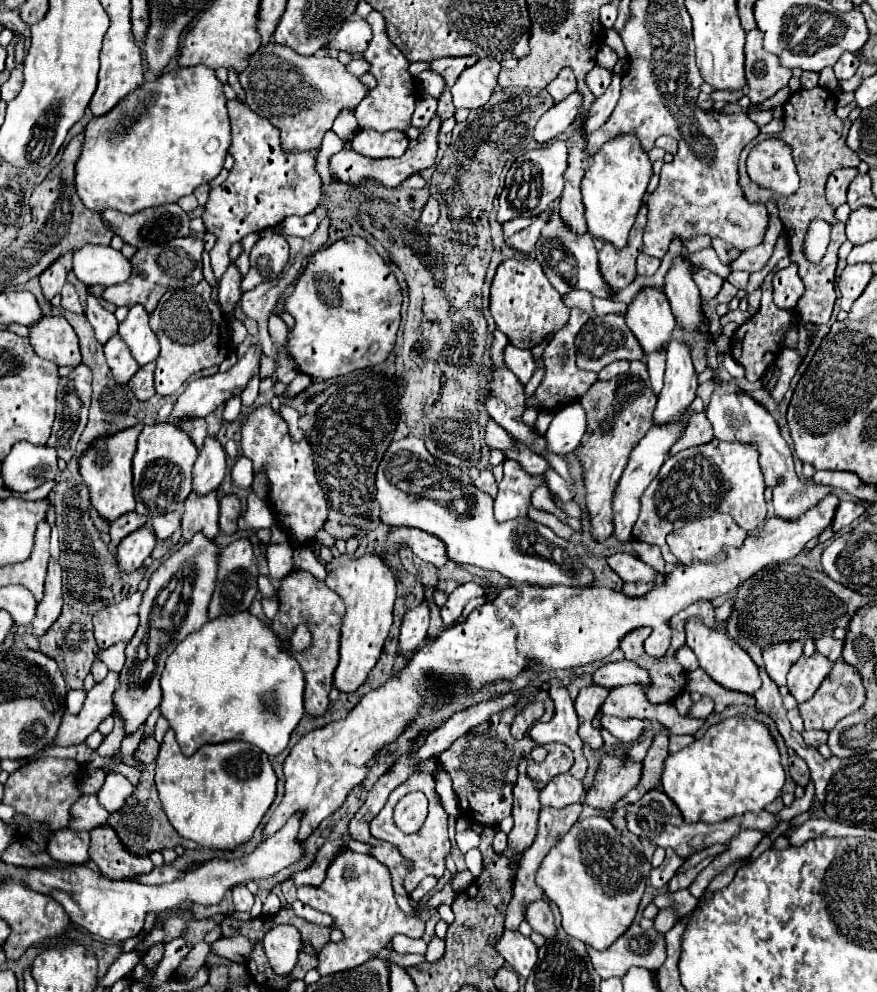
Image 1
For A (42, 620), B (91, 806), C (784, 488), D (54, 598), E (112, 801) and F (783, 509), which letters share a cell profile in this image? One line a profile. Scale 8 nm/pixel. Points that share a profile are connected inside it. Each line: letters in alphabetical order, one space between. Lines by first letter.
A D
B
C F
E

